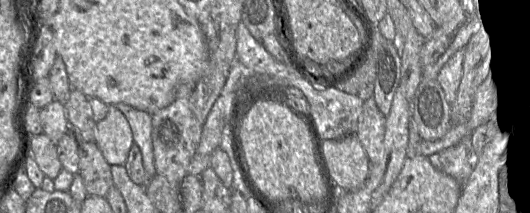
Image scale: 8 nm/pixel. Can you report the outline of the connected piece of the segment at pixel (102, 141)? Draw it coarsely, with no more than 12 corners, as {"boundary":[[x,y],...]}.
{"boundary":[[115,105],[97,122],[95,143],[111,166],[126,164],[134,139]]}

